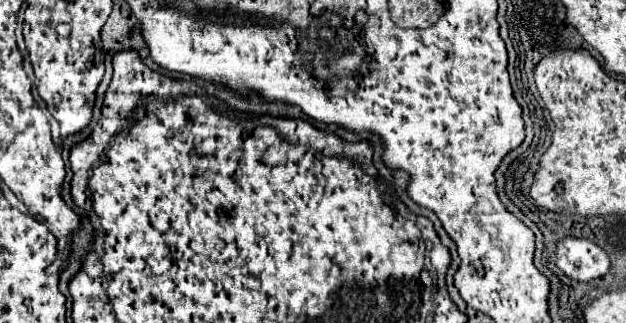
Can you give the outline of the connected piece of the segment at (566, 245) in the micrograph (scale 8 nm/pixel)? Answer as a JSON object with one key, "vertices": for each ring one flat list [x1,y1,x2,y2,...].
{"vertices":[[566,237,558,243,556,265,574,281,592,281,608,273,610,261,604,249,588,239]]}

